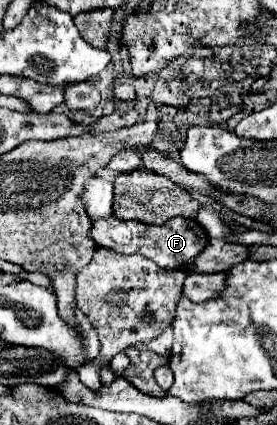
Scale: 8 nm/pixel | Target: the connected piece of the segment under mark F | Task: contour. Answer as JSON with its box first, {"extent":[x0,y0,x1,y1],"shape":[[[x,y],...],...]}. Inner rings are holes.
{"extent":[91,215,209,269],"shape":[[[111,215],[93,221],[91,237],[99,247],[107,247],[115,253],[127,253],[127,255],[139,253],[155,261],[163,269],[181,269],[183,265],[193,263],[209,241],[205,229],[195,219],[185,219],[185,217],[175,217],[165,225],[147,225],[139,221],[121,221]]]}

